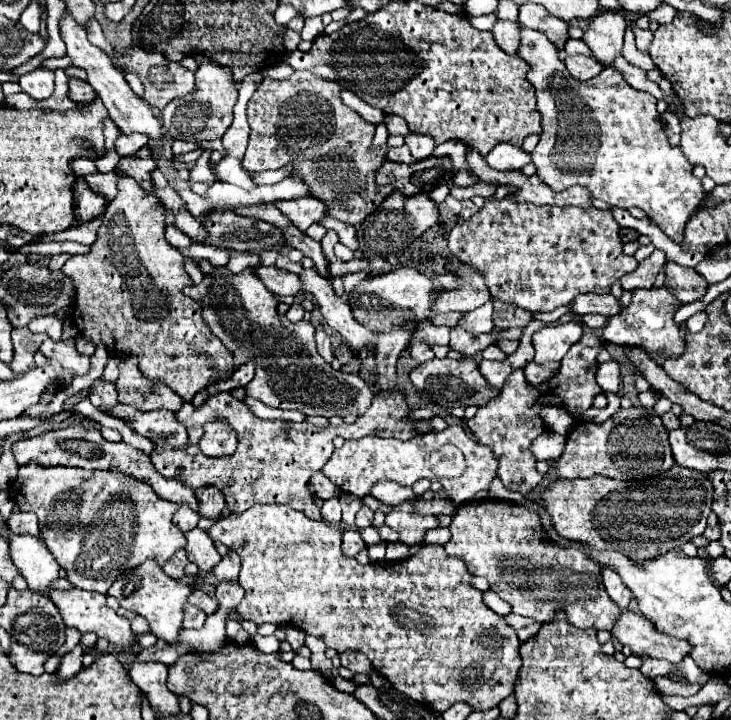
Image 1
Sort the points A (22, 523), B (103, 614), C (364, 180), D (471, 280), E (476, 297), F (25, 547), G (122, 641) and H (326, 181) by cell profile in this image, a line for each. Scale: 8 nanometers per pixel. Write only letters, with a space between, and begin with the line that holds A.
A
B G
C H
D E
F

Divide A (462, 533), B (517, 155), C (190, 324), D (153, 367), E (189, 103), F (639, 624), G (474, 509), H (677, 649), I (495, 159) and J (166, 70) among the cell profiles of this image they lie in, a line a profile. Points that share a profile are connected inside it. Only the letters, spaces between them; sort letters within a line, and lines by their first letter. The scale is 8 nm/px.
A G
B I
C D
E
F H
J

